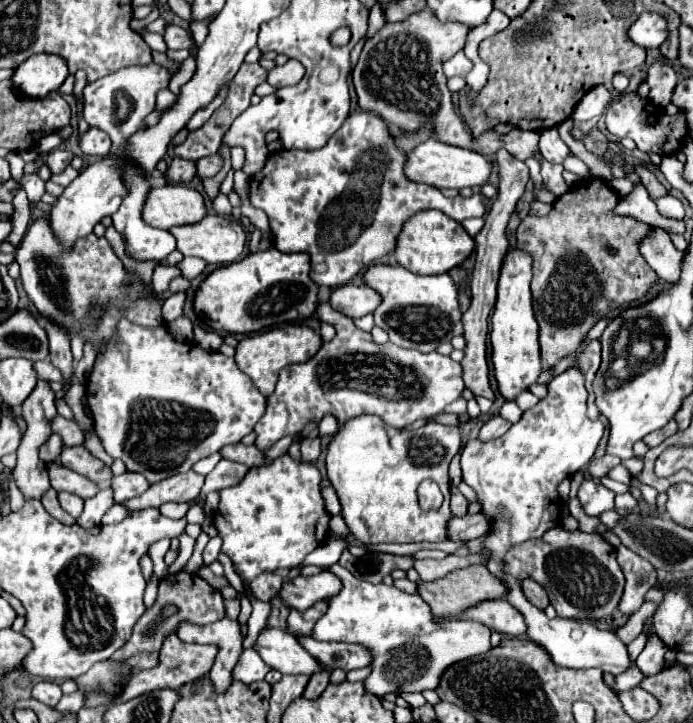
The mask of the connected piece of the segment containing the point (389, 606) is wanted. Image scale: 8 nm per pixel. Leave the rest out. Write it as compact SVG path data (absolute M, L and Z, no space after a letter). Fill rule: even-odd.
M333 564L329 568L333 574L341 578L341 592L329 600L329 610L317 620L313 636L317 640L327 640L327 642L351 642L351 644L361 644L367 650L371 650L371 674L365 678L365 690L375 696L385 696L389 692L401 694L401 692L425 692L425 690L437 690L437 684L441 680L441 672L449 668L449 664L457 664L461 660L469 660L473 656L485 654L491 650L489 644L489 634L491 630L485 628L479 622L473 620L445 620L437 622L431 616L429 604L421 600L419 594L407 594L397 590L395 586L385 586L385 584L369 584L363 580L357 580L351 572L347 572L343 566Z

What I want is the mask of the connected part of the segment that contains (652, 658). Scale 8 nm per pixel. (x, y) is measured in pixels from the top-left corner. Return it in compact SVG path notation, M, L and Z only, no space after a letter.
M649 642L645 650L637 656L637 668L645 676L655 676L663 670L663 654L667 652L665 644L661 642Z

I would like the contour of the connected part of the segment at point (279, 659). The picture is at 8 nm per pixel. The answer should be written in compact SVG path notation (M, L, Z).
M263 628L253 648L257 648L265 664L279 670L281 674L295 676L315 674L323 670L323 666L307 654L307 650L297 642L297 638L281 628Z

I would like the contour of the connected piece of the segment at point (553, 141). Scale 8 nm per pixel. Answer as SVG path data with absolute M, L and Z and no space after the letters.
M549 128L541 132L541 140L539 140L539 150L543 154L543 158L547 162L553 164L561 164L567 156L569 156L569 148L567 144L561 140L557 128Z

